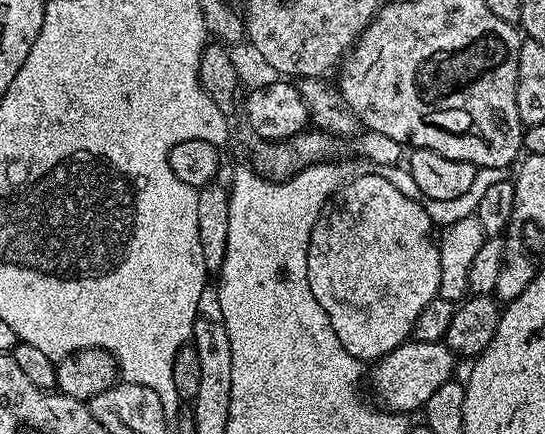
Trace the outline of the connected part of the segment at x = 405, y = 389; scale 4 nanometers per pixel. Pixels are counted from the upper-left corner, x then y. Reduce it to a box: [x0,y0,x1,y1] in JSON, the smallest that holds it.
[370,341,457,415]

